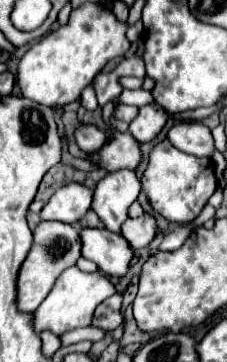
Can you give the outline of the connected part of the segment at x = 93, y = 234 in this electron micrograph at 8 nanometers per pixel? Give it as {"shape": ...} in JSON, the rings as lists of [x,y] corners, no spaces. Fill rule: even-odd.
{"shape":[[[82,229],[80,235],[82,257],[94,261],[102,273],[124,277],[130,271],[134,251],[122,235],[110,233],[108,229]]]}

